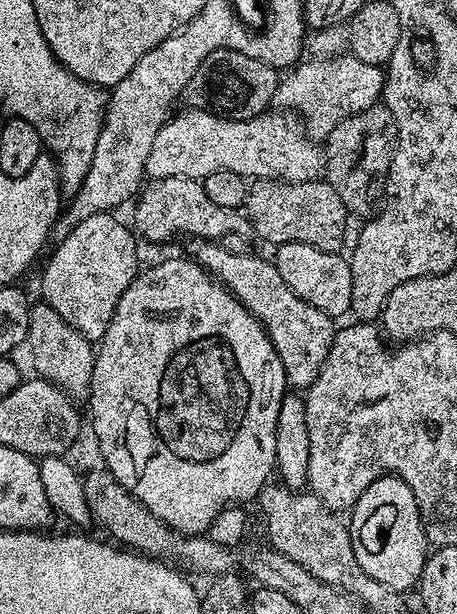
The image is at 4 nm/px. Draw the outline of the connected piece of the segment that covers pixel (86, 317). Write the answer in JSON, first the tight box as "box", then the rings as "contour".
{"box":[42,212,141,340],"contour":[[[108,212],[94,214],[81,220],[81,224],[77,224],[73,228],[73,232],[69,232],[69,236],[58,239],[54,243],[55,251],[52,252],[51,259],[48,260],[47,267],[43,270],[42,301],[47,302],[49,308],[53,308],[53,312],[57,312],[57,316],[61,316],[61,320],[65,320],[65,324],[77,328],[77,332],[81,332],[81,336],[92,340],[98,340],[105,336],[105,332],[109,328],[109,320],[113,320],[117,300],[121,300],[121,292],[125,292],[125,288],[129,288],[129,284],[141,269],[139,250],[135,247],[136,235],[128,223],[126,226],[125,223],[118,222],[115,217],[114,213]]]}

